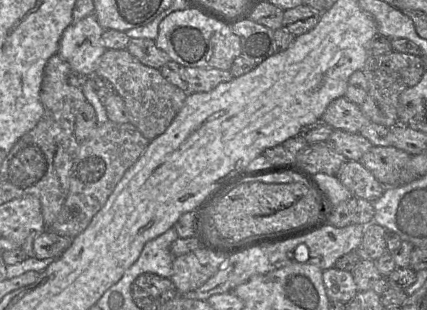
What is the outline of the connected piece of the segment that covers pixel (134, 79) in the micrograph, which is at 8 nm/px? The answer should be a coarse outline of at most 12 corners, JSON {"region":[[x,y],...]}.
{"region":[[107,49],[95,76],[124,100],[129,123],[149,141],[187,93],[127,49]]}

